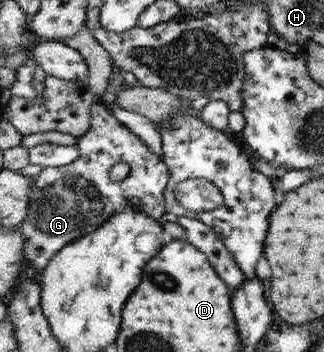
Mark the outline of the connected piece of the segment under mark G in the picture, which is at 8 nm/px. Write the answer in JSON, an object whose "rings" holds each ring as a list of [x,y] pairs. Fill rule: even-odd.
{"rings":[[[104,102],[94,103],[92,116],[90,131],[76,136],[81,157],[68,166],[43,169],[32,191],[29,216],[22,225],[26,236],[25,254],[43,269],[64,248],[98,231],[128,206],[142,208],[142,213],[154,218],[163,218],[168,210],[165,196],[170,172],[165,158],[152,152],[144,138],[120,122]],[[120,162],[130,164],[130,173],[124,180],[113,182],[110,172]]]}

